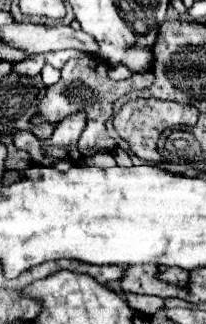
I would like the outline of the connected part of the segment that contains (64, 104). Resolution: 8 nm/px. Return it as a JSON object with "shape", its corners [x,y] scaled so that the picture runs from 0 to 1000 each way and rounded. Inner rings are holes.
{"shape":[[[413,176],[413,182],[335,188],[296,219],[306,225],[296,244],[267,262],[228,269],[228,287],[218,287],[209,312],[189,318],[189,349],[160,367],[170,380],[209,380],[209,373],[277,380],[345,349],[422,343],[422,404],[403,404],[403,478],[413,485],[442,485],[481,466],[549,466],[558,460],[558,435],[519,417],[519,398],[510,398],[510,373],[549,355],[549,318],[578,299],[617,293],[636,275],[714,275],[743,256],[743,238],[752,238],[723,219],[723,225],[694,225],[694,231],[636,231],[607,250],[539,250],[519,238],[529,201],[510,194],[510,238],[500,238],[500,225],[481,225],[481,207],[451,201],[451,188],[481,188],[481,176],[471,182]]]}

